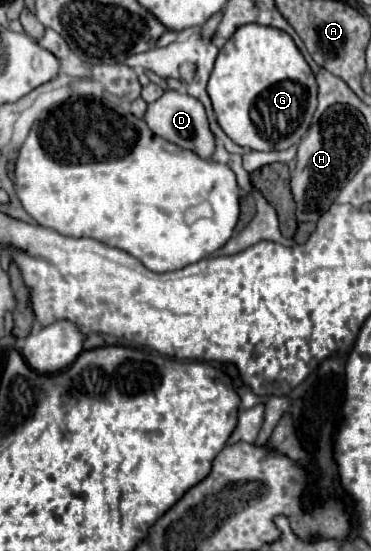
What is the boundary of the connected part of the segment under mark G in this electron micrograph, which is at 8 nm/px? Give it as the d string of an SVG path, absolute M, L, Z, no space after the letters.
M249 23L239 27L219 49L207 85L215 117L225 135L253 151L297 145L317 109L317 83L301 51L285 31Z

